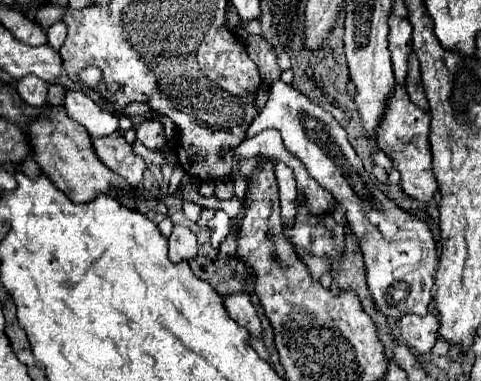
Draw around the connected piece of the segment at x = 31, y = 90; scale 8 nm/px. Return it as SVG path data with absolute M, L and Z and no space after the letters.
M28 75L28 77L20 79L18 85L16 85L16 89L18 89L18 95L22 97L22 101L26 105L40 107L40 105L46 103L48 83L46 81L40 81L40 77L36 77L36 75Z

